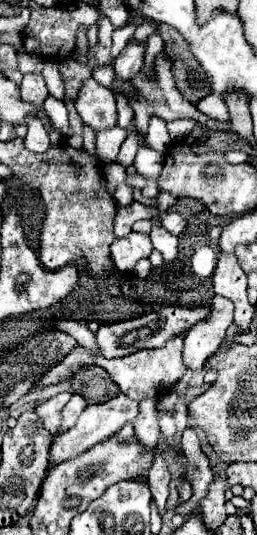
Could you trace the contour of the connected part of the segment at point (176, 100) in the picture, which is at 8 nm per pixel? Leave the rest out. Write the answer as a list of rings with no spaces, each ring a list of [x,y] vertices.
[[[163,52],[157,56],[155,78],[145,78],[143,74],[139,74],[135,80],[131,80],[131,84],[137,88],[137,96],[135,96],[135,98],[129,98],[129,102],[131,102],[133,110],[135,110],[135,122],[133,122],[133,126],[135,126],[141,134],[145,134],[145,130],[147,130],[147,120],[149,120],[149,116],[153,116],[153,114],[159,116],[159,118],[163,118],[165,122],[175,120],[175,118],[185,118],[185,120],[193,120],[193,122],[197,122],[197,124],[203,124],[203,126],[209,128],[209,130],[223,130],[223,132],[229,130],[229,122],[221,122],[221,120],[209,118],[207,114],[199,112],[195,104],[191,104],[189,100],[185,100],[185,98],[181,96],[181,92],[179,92],[177,86],[175,86],[175,80],[173,80],[171,72],[169,72],[169,64],[167,64],[167,58],[165,58]]]

